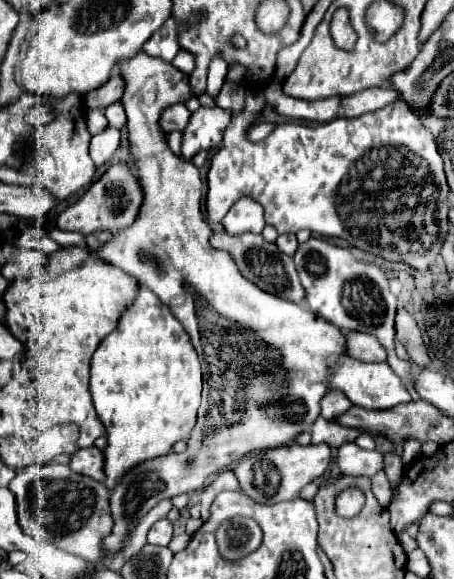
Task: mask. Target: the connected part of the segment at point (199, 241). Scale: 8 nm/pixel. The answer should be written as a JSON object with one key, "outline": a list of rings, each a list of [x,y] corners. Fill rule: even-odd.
{"outline":[[[140,51],[134,59],[122,59],[116,71],[126,79],[126,91],[122,95],[122,107],[126,111],[126,128],[130,133],[130,145],[136,165],[136,175],[144,189],[144,203],[140,209],[138,219],[132,227],[114,233],[114,241],[106,243],[102,249],[94,251],[100,259],[120,267],[122,271],[130,273],[138,279],[140,285],[150,287],[154,295],[162,303],[170,307],[176,319],[182,323],[186,333],[190,335],[190,343],[198,351],[204,375],[204,391],[202,391],[202,405],[198,411],[198,423],[192,429],[188,439],[188,449],[184,453],[168,453],[166,457],[150,459],[134,467],[122,483],[110,495],[110,511],[114,519],[112,533],[102,541],[102,555],[110,557],[128,539],[130,529],[138,525],[138,521],[162,499],[172,499],[182,493],[190,493],[202,489],[204,479],[216,473],[222,467],[242,459],[246,453],[256,449],[278,447],[284,443],[294,441],[302,431],[306,431],[314,419],[320,415],[320,399],[328,387],[344,391],[344,395],[358,407],[364,409],[390,409],[398,403],[408,403],[410,393],[402,385],[402,379],[390,369],[388,363],[364,363],[346,355],[345,335],[326,319],[314,315],[308,307],[296,305],[292,301],[278,299],[254,283],[244,279],[230,255],[210,247],[212,229],[204,221],[200,211],[200,197],[202,197],[202,179],[200,169],[192,163],[186,163],[182,157],[176,157],[168,145],[166,135],[158,127],[158,117],[162,109],[174,103],[184,103],[192,91],[188,87],[188,77],[178,71],[174,65],[154,59]],[[226,389],[234,393],[238,421],[226,425]]]}

